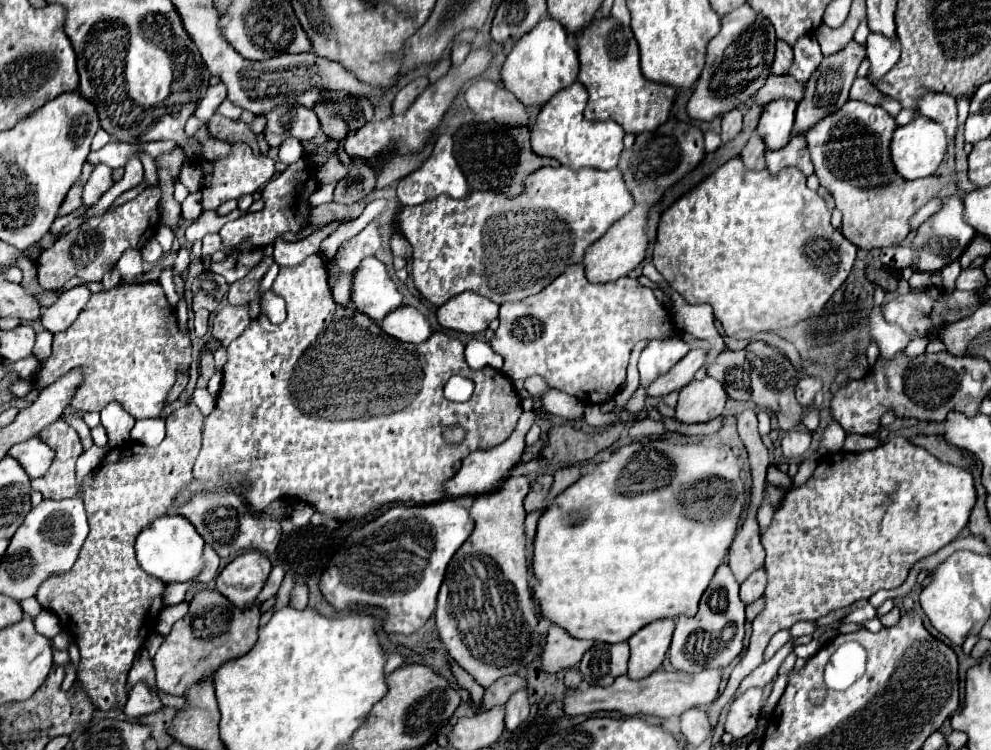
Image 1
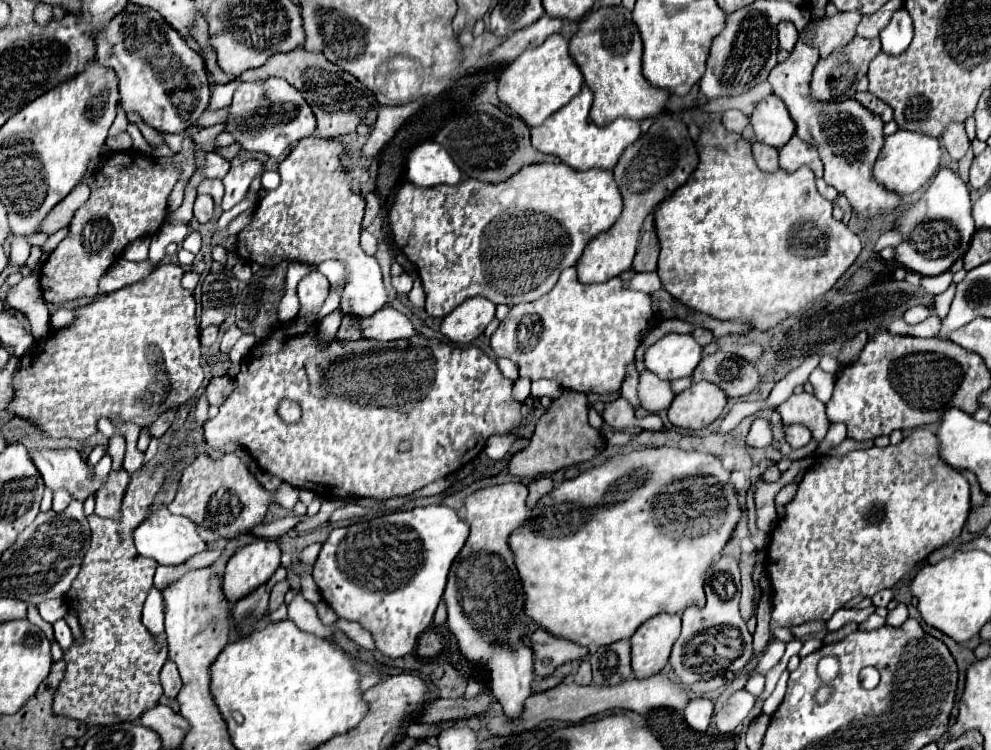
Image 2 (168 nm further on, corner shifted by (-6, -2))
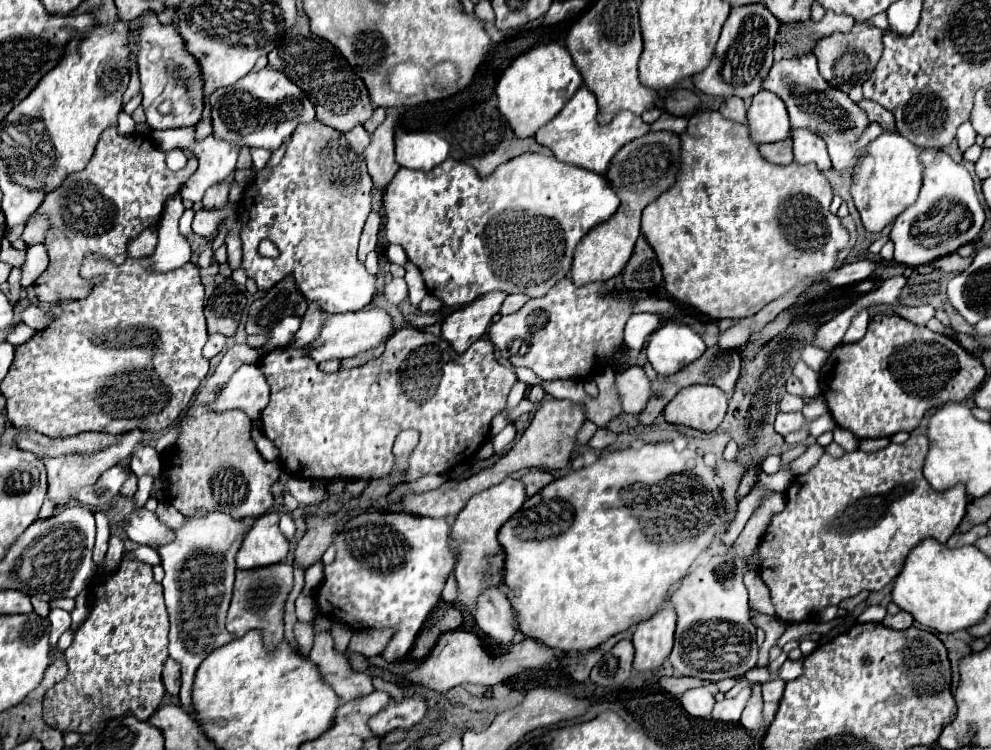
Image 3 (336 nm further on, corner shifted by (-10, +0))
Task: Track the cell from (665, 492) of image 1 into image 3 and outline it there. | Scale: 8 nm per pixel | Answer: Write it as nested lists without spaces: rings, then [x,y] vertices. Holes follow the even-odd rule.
[[[657,443],[657,445],[643,445],[639,449],[615,451],[605,459],[597,459],[589,467],[571,471],[565,477],[555,479],[551,485],[543,487],[535,497],[529,497],[523,509],[519,509],[519,513],[515,513],[515,517],[511,517],[511,521],[507,521],[499,531],[499,543],[507,553],[505,585],[511,589],[509,601],[519,617],[519,629],[525,635],[535,637],[543,645],[557,651],[589,651],[605,643],[609,637],[621,631],[627,631],[637,623],[653,617],[661,609],[661,605],[671,597],[677,585],[683,581],[689,567],[695,563],[695,559],[709,549],[715,535],[725,531],[723,513],[725,513],[725,505],[723,505],[721,489],[715,483],[715,471],[703,463],[703,457],[697,451],[689,451],[689,449],[677,451],[671,443]]]

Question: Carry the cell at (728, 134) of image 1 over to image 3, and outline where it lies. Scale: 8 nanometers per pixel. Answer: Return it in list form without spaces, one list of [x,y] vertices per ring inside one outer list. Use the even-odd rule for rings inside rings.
[[[729,97],[725,99],[725,103],[719,107],[719,113],[729,119],[729,121],[735,121],[735,123],[745,123],[745,115],[747,115],[747,105],[743,99],[739,97]]]

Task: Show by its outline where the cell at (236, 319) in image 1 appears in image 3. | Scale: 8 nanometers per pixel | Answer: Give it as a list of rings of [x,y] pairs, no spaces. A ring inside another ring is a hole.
[[[247,345],[229,347],[213,375],[203,381],[197,399],[181,423],[183,431],[173,447],[173,457],[169,453],[173,463],[169,497],[171,505],[185,517],[199,517],[211,511],[223,511],[235,519],[261,517],[273,505],[269,487],[275,479],[279,479],[281,465],[267,463],[259,455],[249,435],[251,419],[241,411],[215,413],[203,407],[203,403],[215,397],[215,391],[229,379],[235,369],[239,369],[243,363],[255,363],[257,355],[259,351]]]

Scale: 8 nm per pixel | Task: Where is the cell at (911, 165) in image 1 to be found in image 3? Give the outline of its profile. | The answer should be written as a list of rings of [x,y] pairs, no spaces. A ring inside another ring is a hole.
[[[885,131],[881,137],[867,145],[867,153],[859,159],[851,185],[855,207],[867,231],[881,231],[899,213],[903,213],[903,209],[915,203],[919,189],[923,185],[923,163],[919,161],[921,151],[921,147],[907,141],[897,131]]]

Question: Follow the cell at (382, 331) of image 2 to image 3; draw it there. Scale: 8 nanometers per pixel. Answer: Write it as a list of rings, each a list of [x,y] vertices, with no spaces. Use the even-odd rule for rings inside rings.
[[[363,309],[355,313],[343,313],[343,315],[329,315],[319,337],[309,345],[309,355],[321,363],[325,359],[345,359],[353,357],[361,351],[379,347],[395,333],[391,315],[385,309]]]

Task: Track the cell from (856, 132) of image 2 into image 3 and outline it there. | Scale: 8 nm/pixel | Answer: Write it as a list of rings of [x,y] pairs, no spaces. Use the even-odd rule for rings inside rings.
[[[813,53],[795,57],[795,59],[777,61],[771,67],[769,75],[765,77],[763,89],[777,93],[783,99],[783,103],[789,111],[793,129],[799,129],[799,127],[811,129],[827,143],[829,157],[831,157],[833,169],[837,173],[853,175],[855,165],[857,165],[861,153],[865,151],[865,149],[857,149],[857,141],[861,139],[863,131],[869,127],[869,119],[867,119],[867,113],[855,101],[851,101],[847,93],[837,91],[819,75],[817,57]]]

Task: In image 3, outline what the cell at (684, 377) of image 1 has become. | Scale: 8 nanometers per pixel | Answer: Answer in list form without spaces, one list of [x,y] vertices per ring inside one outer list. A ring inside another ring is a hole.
[[[629,367],[615,375],[617,389],[621,393],[621,403],[625,413],[641,413],[651,399],[651,379],[643,367]]]

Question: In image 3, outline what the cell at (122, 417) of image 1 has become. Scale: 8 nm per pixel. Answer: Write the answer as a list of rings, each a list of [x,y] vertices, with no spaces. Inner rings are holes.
[[[125,465],[125,469],[127,469],[127,481],[125,481],[123,487],[121,487],[121,495],[131,497],[131,495],[137,491],[137,475],[131,471],[129,465]]]

